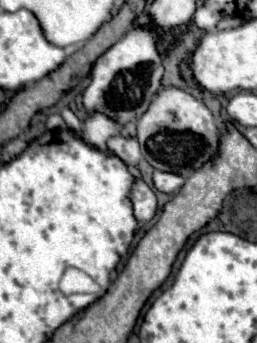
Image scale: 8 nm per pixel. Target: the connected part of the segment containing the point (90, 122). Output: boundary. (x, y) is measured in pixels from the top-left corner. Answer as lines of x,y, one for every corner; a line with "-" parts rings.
94,112
88,116
88,120
84,122
84,136
82,140
92,146
92,148
98,148
98,150
108,150
106,146
106,140
110,136
116,134
116,122
110,120
108,116
100,114
100,112

